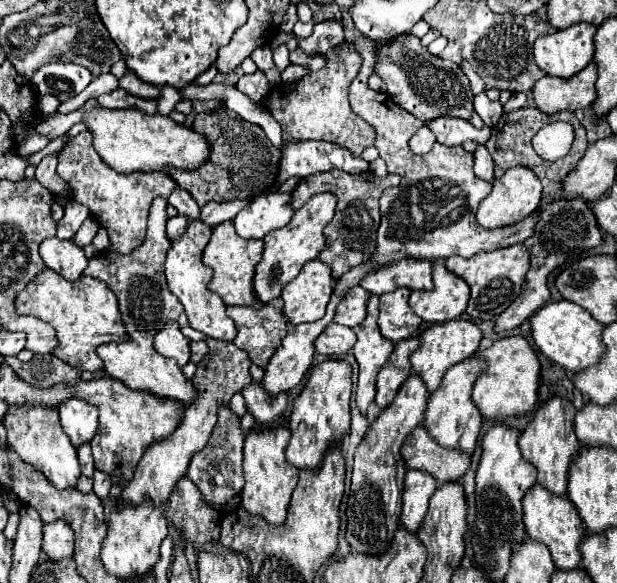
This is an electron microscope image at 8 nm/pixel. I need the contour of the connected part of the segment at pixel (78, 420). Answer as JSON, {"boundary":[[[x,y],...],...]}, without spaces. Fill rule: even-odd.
{"boundary":[[[71,397],[59,405],[61,427],[65,429],[65,433],[69,435],[75,447],[93,439],[99,425],[97,417],[99,417],[99,409],[93,403],[81,401],[77,397]]]}

